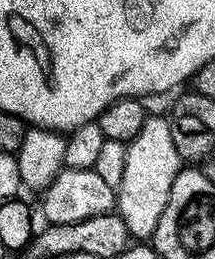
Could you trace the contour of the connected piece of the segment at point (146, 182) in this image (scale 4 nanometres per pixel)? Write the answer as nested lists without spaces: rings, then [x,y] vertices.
[[[146,116],[139,135],[125,145],[125,162],[121,182],[115,187],[117,194],[116,212],[127,223],[130,234],[137,239],[152,238],[155,227],[159,223],[159,215],[163,215],[163,207],[167,207],[167,195],[171,195],[171,183],[175,183],[175,175],[183,168],[179,151],[175,151],[175,139],[171,139],[171,124],[161,117]]]

